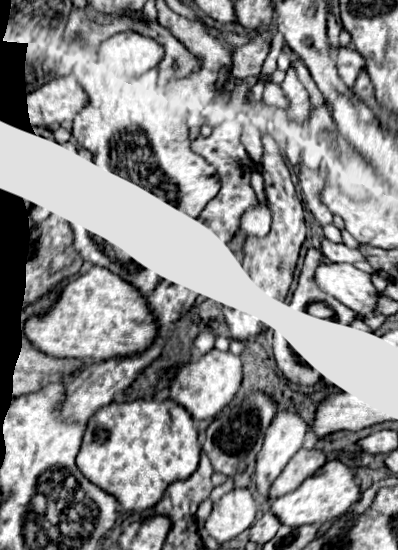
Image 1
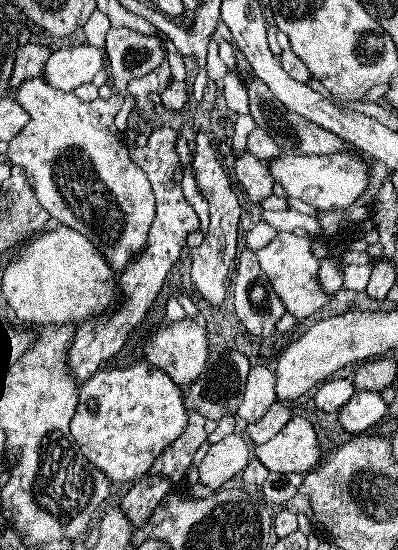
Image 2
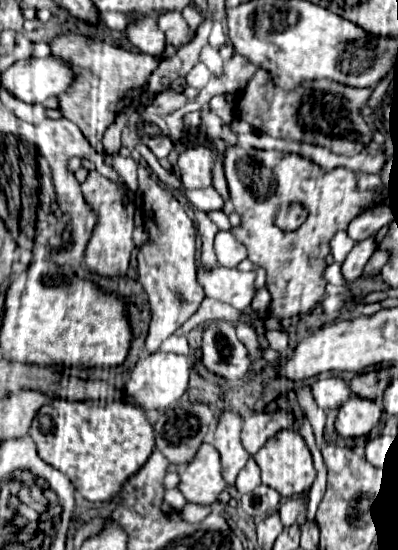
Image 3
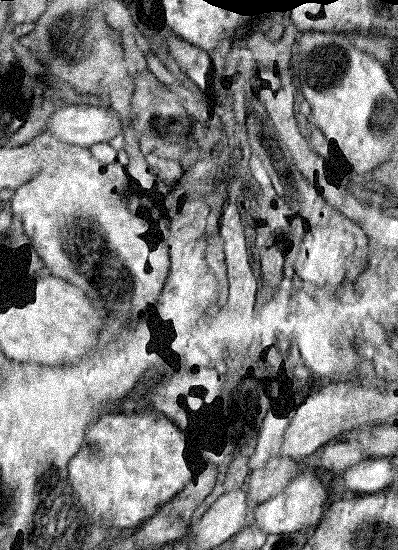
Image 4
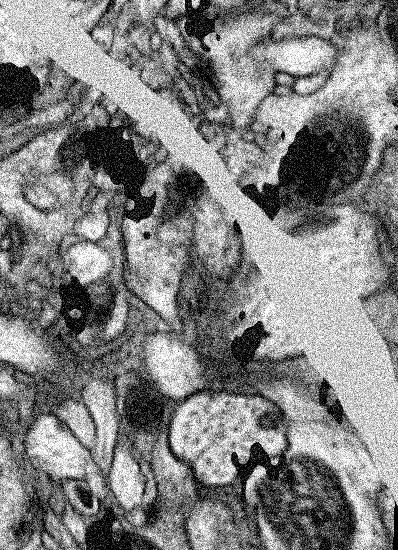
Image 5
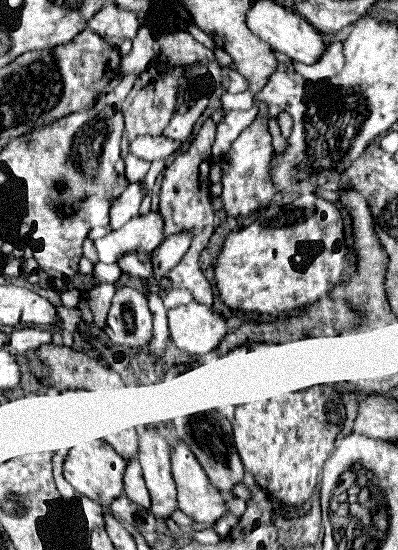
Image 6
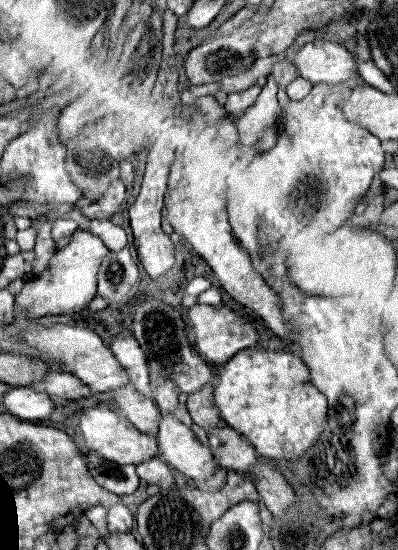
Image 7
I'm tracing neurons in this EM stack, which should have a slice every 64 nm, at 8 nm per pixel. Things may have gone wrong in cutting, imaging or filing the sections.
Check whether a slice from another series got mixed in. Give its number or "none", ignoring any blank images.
none

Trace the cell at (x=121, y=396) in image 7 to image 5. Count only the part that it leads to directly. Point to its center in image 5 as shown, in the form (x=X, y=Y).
(x=81, y=424)

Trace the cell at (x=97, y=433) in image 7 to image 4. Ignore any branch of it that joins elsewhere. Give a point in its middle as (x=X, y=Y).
(x=301, y=505)

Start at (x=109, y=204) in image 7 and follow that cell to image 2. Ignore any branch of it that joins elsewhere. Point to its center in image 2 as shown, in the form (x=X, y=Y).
(x=251, y=171)

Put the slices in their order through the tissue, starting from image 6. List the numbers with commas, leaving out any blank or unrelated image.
6, 3, 5, 1, 2, 4, 7

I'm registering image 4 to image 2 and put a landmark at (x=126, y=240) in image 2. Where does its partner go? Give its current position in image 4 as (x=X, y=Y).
(x=131, y=297)

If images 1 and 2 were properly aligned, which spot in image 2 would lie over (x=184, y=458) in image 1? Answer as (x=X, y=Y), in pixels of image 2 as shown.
(x=172, y=421)

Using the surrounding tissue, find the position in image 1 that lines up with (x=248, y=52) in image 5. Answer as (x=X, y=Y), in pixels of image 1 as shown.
(x=187, y=50)

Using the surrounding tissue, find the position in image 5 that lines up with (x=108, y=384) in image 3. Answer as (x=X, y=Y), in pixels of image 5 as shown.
(x=214, y=377)

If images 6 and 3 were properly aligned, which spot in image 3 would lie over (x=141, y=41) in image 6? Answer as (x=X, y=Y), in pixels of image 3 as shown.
(x=201, y=97)

